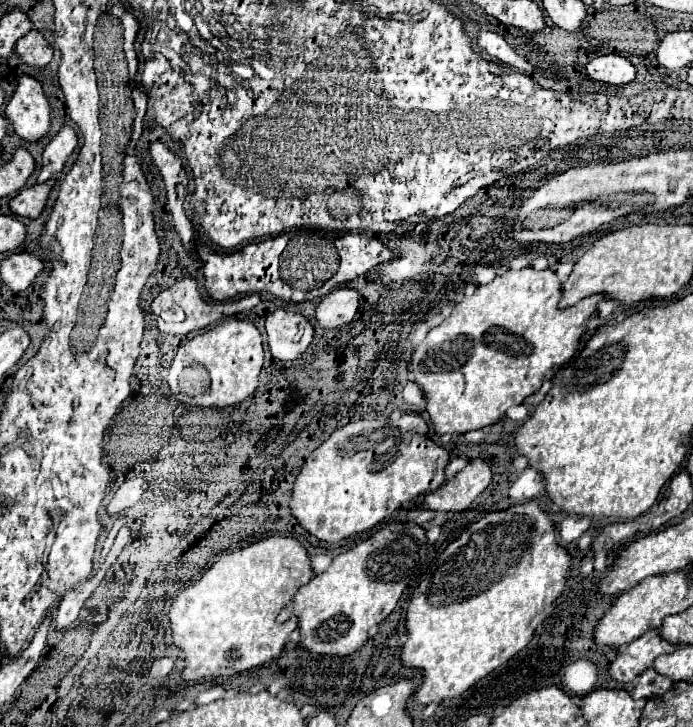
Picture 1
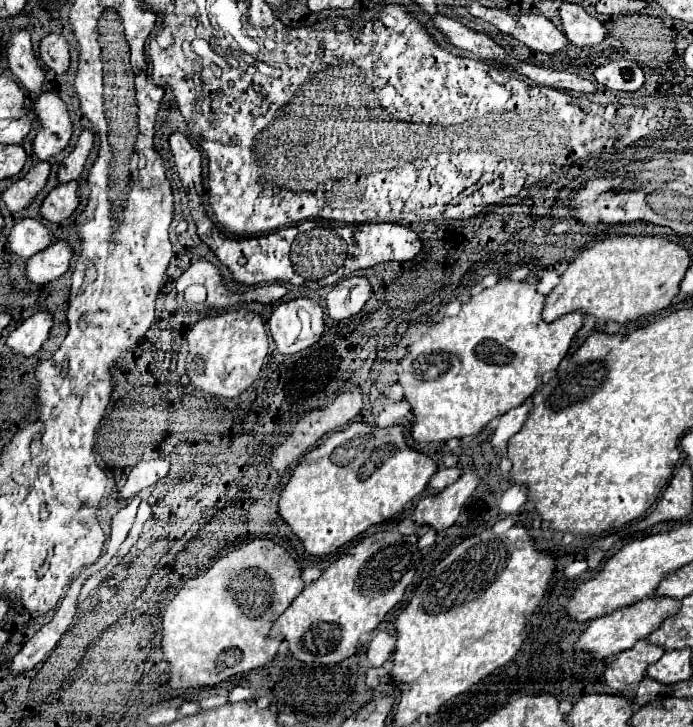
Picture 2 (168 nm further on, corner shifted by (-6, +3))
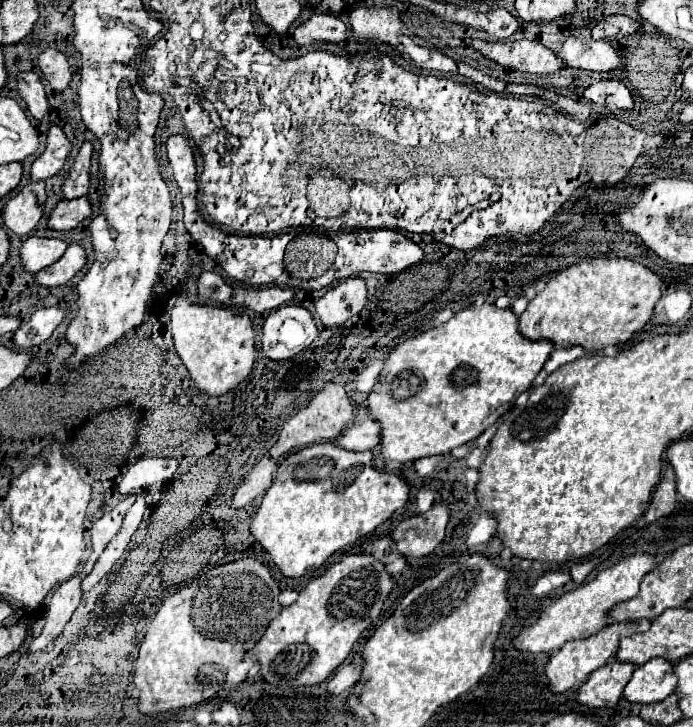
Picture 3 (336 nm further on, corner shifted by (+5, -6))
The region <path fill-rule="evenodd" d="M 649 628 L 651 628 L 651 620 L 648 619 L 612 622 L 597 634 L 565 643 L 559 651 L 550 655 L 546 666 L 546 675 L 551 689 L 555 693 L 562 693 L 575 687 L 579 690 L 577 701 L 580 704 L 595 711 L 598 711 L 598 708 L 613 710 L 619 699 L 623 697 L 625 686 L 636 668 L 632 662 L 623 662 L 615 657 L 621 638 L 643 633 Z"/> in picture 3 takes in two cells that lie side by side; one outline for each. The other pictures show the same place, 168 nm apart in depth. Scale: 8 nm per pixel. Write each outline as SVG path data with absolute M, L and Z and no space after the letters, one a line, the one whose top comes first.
M639 619L630 622L612 622L603 630L592 634L585 639L570 640L560 648L556 653L550 655L549 663L546 666L547 679L550 687L555 693L566 692L572 688L578 688L581 683L585 683L591 672L601 668L604 664L615 657L619 650L621 638L634 636L643 633L651 628L651 620Z
M613 657L604 666L591 672L585 683L578 686L577 701L595 711L598 708L613 710L623 697L625 686L632 678L635 668L636 665L632 662L623 662Z

